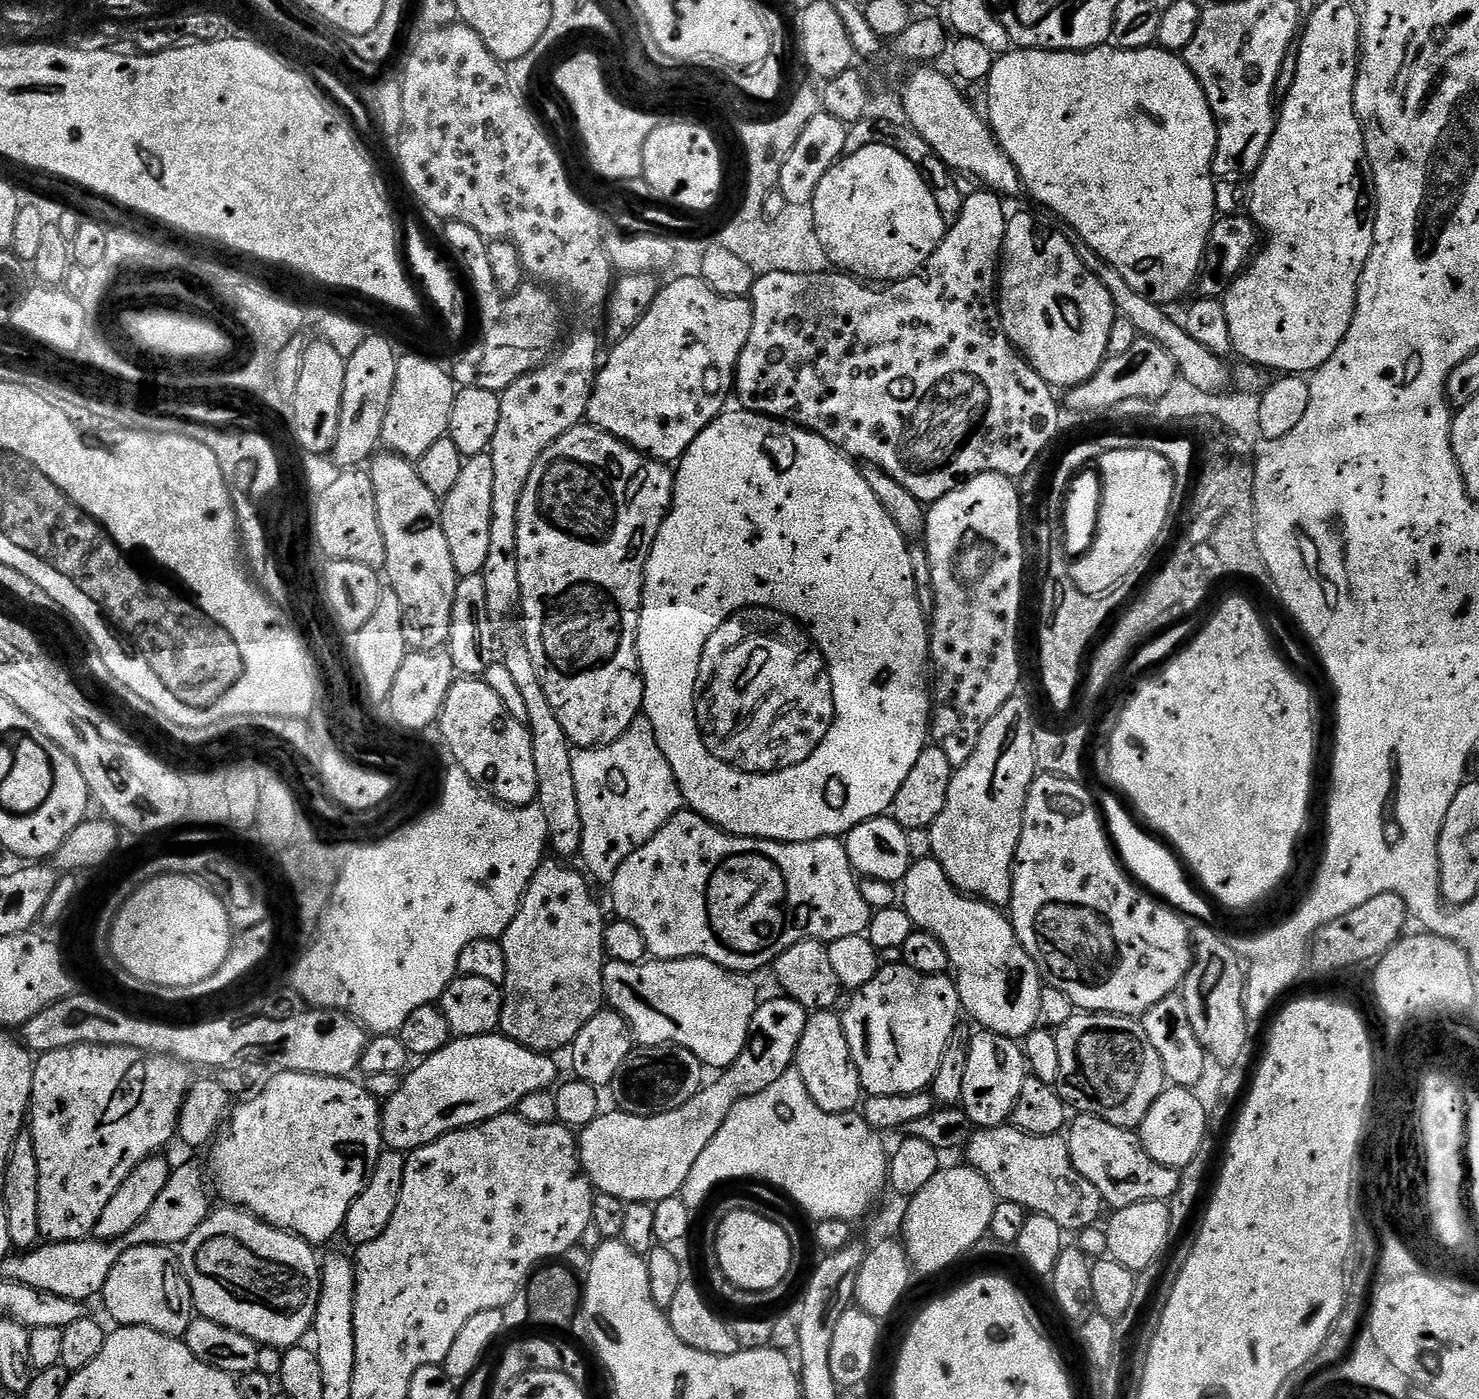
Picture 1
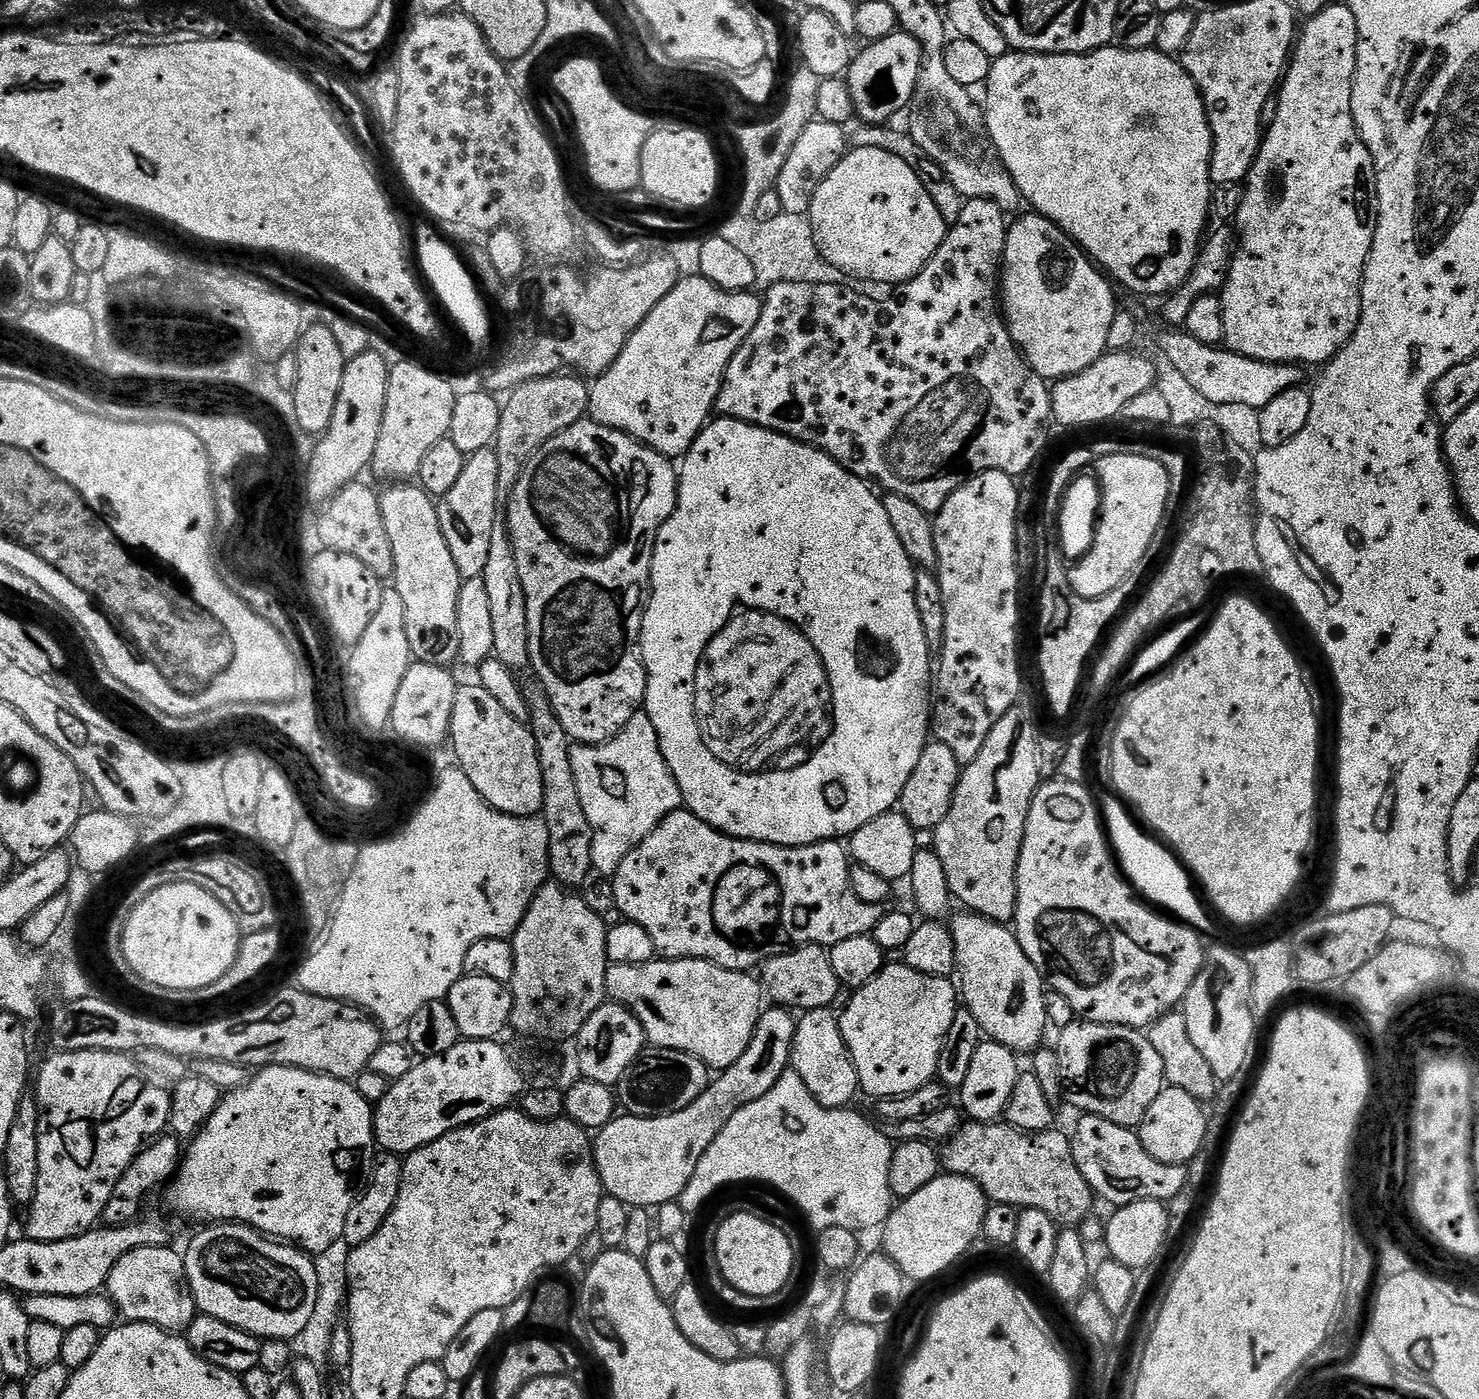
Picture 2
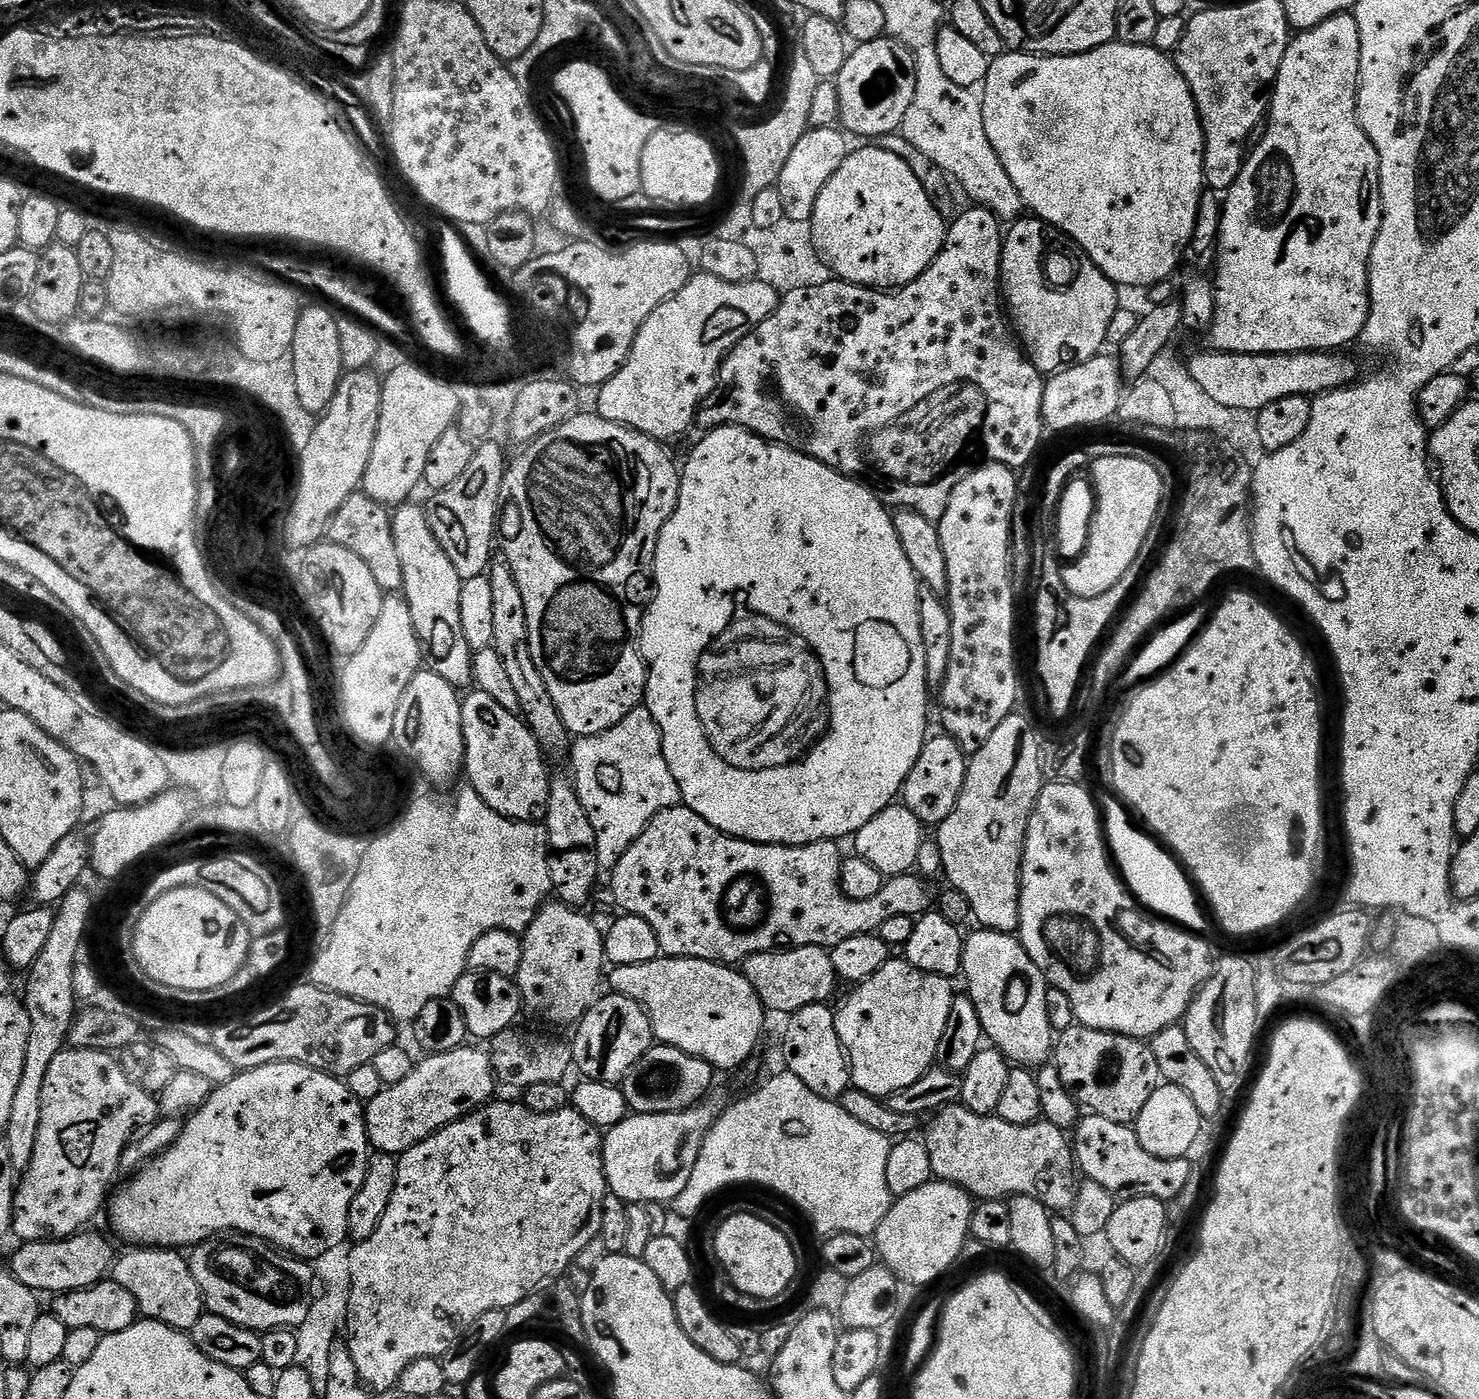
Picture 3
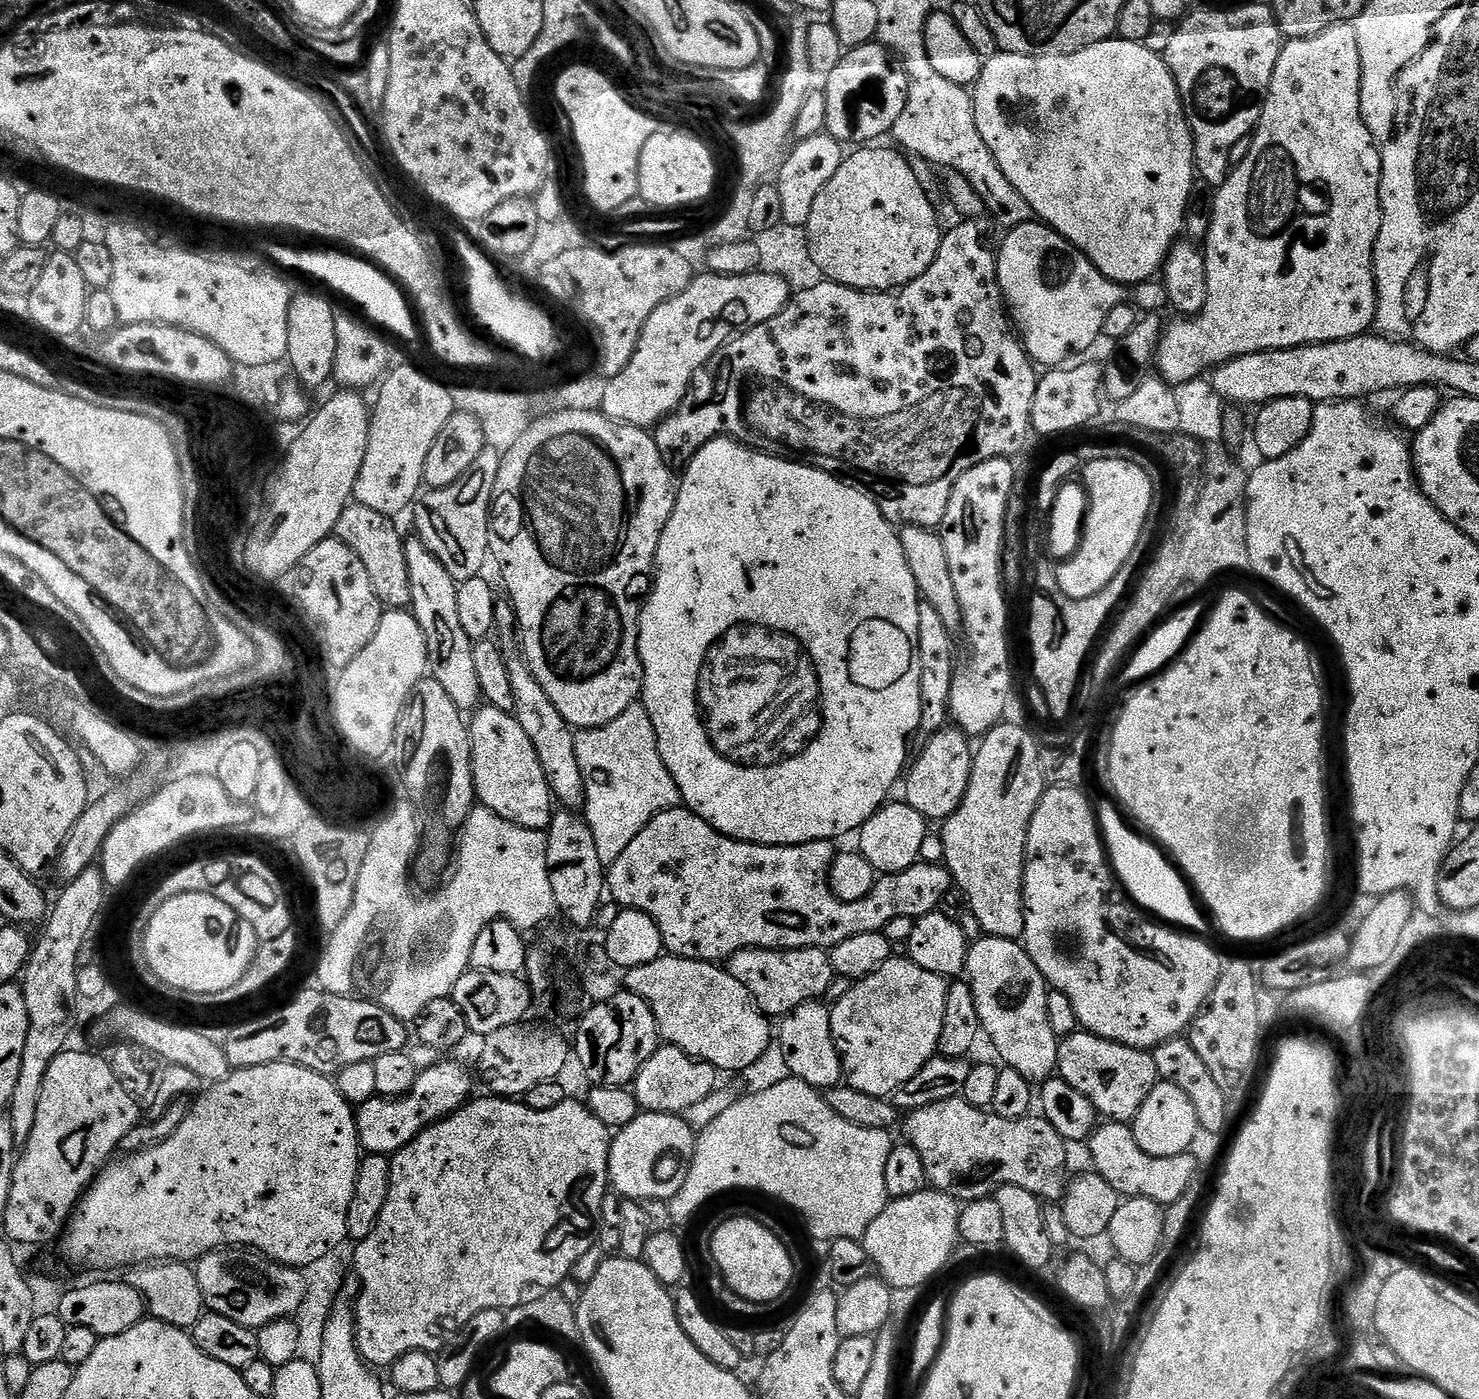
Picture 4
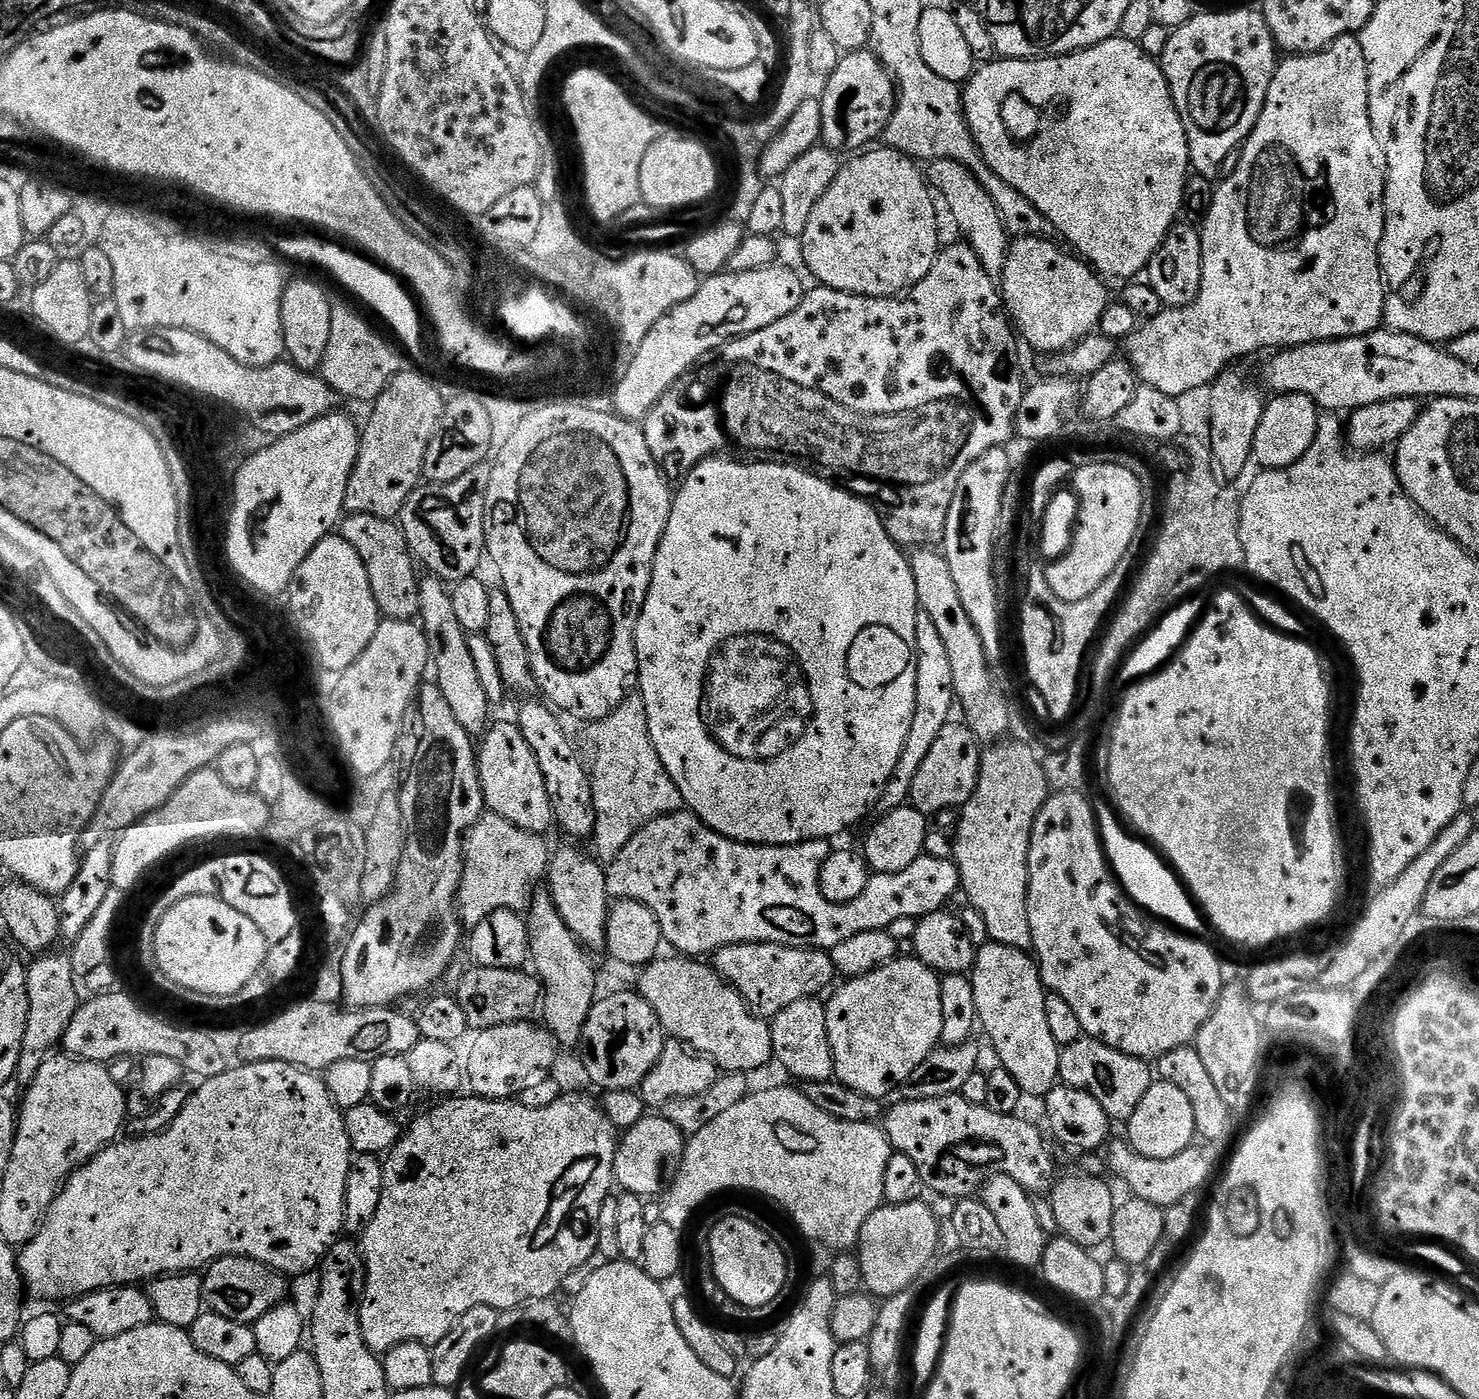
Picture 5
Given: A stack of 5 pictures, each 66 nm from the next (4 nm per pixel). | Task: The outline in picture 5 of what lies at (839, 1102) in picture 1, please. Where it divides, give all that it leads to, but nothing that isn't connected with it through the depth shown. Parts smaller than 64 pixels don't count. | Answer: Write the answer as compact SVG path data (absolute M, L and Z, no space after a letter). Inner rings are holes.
M809 998L790 1002L786 1010L771 1017L772 1055L788 1071L796 1082L822 1082L833 1079L834 1058L830 1050L830 1038L826 1030L826 1004L823 999Z

